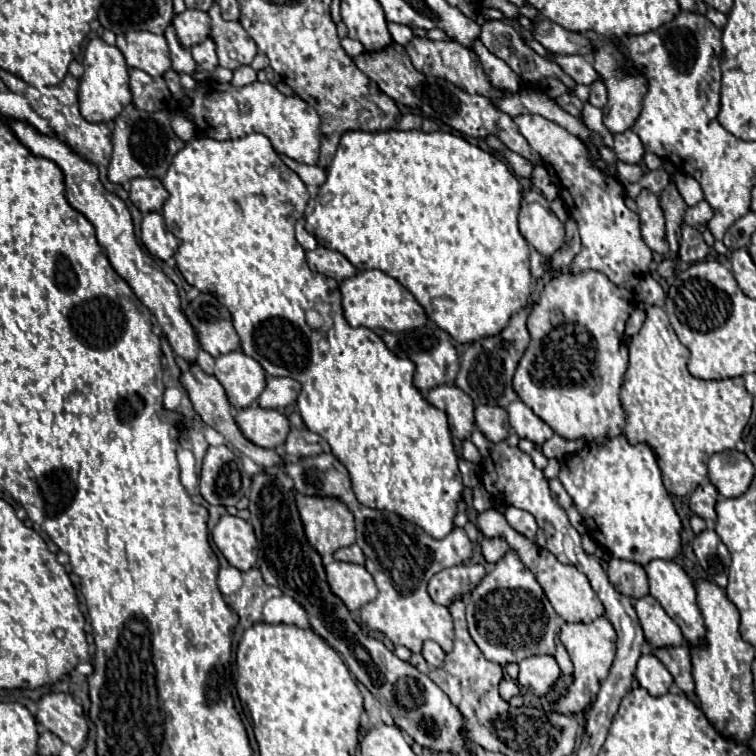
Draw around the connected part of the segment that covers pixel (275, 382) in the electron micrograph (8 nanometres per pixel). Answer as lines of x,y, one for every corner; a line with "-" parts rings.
267,376
267,386
259,396
261,408
285,408
297,400
297,390
301,392
301,384
293,378
275,378

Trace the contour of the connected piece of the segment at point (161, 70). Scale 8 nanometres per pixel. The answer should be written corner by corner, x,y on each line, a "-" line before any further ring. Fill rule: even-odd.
131,30
117,36
117,48
123,52
131,68
139,68
151,76
163,76
171,68
171,56
165,36

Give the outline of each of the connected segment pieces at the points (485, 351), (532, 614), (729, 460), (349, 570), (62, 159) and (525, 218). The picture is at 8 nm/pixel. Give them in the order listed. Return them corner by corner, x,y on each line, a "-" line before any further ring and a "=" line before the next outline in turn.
527,306
523,312
513,316
513,320
509,320
509,324
497,336
477,340
477,342
469,344
467,350
463,352
461,370
457,374
455,384
465,394
469,394
473,400
487,400
489,406
501,406
501,408
507,408
509,402
517,400
517,394
511,386
511,380
513,380
513,372
515,372
515,368
517,368
517,364
529,344
529,332
527,332
525,322
527,322
531,308
533,306
=
507,552
471,592
467,600
467,622
469,634
485,658
507,666
509,662
521,662
529,656
553,656
555,638
563,618
557,616
543,588
523,566
519,556
515,552
=
725,450
709,458
709,480
725,498
745,494
753,476
755,466
743,452
=
333,560
325,566
325,570
331,590
345,602
351,614
357,614
361,606
377,596
377,586
365,566
=
5,118
5,120
9,124
9,128
13,130
13,134
21,140
21,144
25,144
35,156
43,156
43,158
53,160
63,170
69,204
75,210
79,210
95,226
97,240
107,250
109,262
115,268
115,272
133,288
135,296
153,312
153,316
157,318
159,326
163,328
163,332
165,332
171,348
175,350
175,354
181,356
187,364
195,364
197,362
197,352
201,348
197,332
189,324
189,320
185,318
185,314
181,310
181,300
179,300
177,286
163,274
163,270
157,266
157,262
149,254
145,254
141,250
141,246
137,244
127,204
111,192
105,194
105,188
103,188
103,184
99,180
99,174
97,174
97,168
91,162
87,162
83,156
75,154
63,140
53,138
53,136
45,136
45,134
37,132
33,126
23,124
19,120
11,120
11,118
=
535,190
527,192
521,202
519,230
547,262
551,262
553,254
565,244
563,222
551,212
547,198

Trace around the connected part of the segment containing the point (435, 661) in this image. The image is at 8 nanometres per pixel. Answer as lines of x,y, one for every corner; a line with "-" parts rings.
431,640
423,644
421,654
423,654
423,658
427,660
429,668
441,668
441,664
443,664
443,660
445,660
445,652
441,650
441,646
439,646
437,642
431,642

